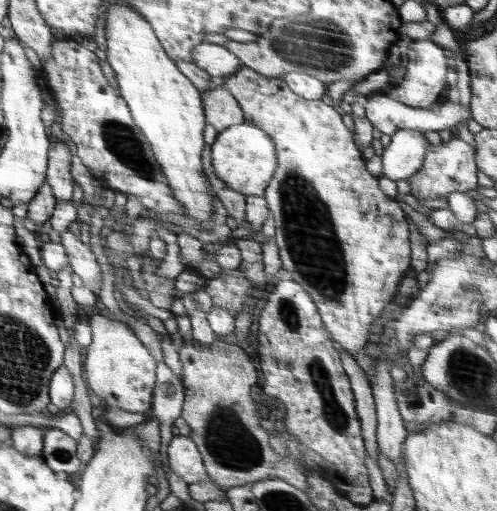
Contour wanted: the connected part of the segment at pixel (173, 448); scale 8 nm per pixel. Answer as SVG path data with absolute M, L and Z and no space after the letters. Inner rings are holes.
M177 435L171 439L167 463L170 469L188 484L206 481L211 482L219 490L227 489L225 486L216 485L206 474L201 453L189 436Z

